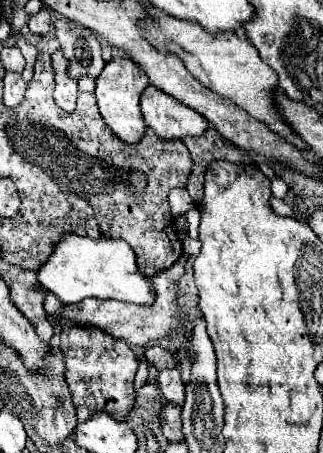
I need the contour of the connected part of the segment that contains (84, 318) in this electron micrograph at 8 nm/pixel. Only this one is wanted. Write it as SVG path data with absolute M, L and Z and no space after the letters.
M177 261L171 269L161 271L161 275L153 277L153 285L157 291L157 299L153 303L153 307L135 307L133 303L125 303L125 301L117 301L117 299L107 299L107 301L99 301L99 299L83 299L79 303L71 303L71 305L61 305L61 317L69 319L75 325L81 327L95 327L105 331L107 335L115 337L115 339L123 339L129 345L135 347L147 347L157 343L159 339L163 339L169 331L175 329L175 325L181 321L181 307L175 303L177 299L177 289L175 289L175 281L183 275L185 267L181 261Z

